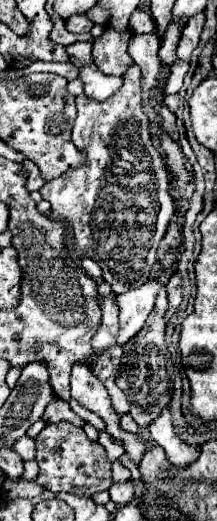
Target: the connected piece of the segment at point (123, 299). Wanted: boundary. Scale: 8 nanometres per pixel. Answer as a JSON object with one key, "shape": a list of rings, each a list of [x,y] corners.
{"shape":[[[172,249],[162,257],[160,271],[154,279],[146,281],[138,289],[130,289],[126,293],[116,295],[116,303],[120,307],[118,345],[124,345],[132,335],[136,335],[136,331],[140,331],[140,327],[144,327],[146,317],[154,309],[154,301],[156,301],[156,295],[158,295],[160,287],[164,287],[168,283],[170,275],[172,275],[172,265],[176,261],[176,253],[178,251]]]}

